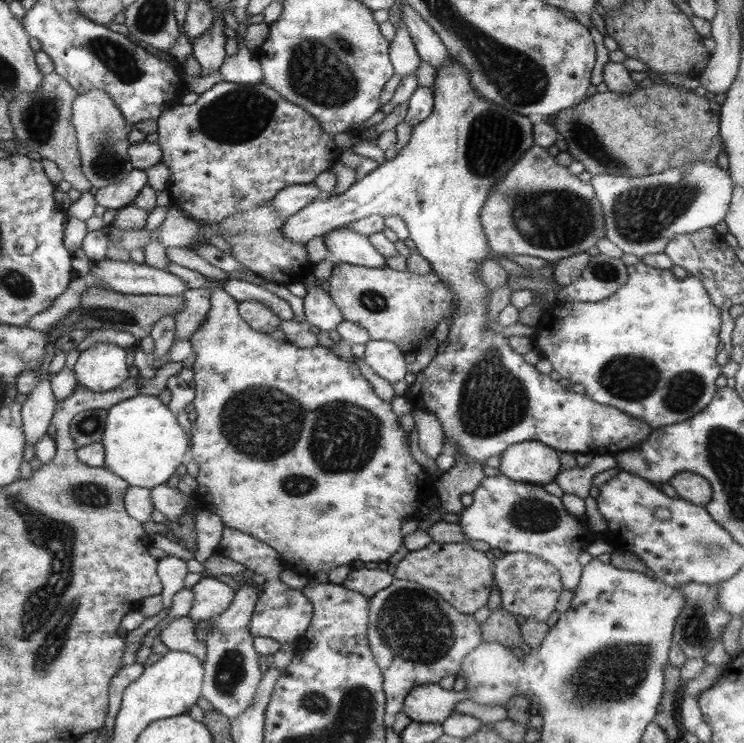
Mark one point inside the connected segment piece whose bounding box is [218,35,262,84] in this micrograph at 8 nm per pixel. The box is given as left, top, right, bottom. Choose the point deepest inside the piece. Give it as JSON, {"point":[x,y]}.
{"point":[242,68]}

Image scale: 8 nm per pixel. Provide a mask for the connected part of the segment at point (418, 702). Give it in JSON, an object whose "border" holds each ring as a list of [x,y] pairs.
{"border":[[[421,684],[403,699],[401,712],[411,721],[443,724],[453,713],[455,703],[465,699],[465,692],[443,690],[438,684]]]}

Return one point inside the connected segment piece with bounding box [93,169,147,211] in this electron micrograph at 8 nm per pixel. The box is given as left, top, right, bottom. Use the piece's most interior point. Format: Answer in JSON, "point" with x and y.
{"point":[121,194]}

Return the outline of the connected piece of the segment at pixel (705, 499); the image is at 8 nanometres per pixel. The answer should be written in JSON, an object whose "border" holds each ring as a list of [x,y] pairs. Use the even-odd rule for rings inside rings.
{"border":[[[689,471],[673,474],[668,484],[675,490],[677,497],[697,506],[705,507],[713,496],[707,480]]]}

